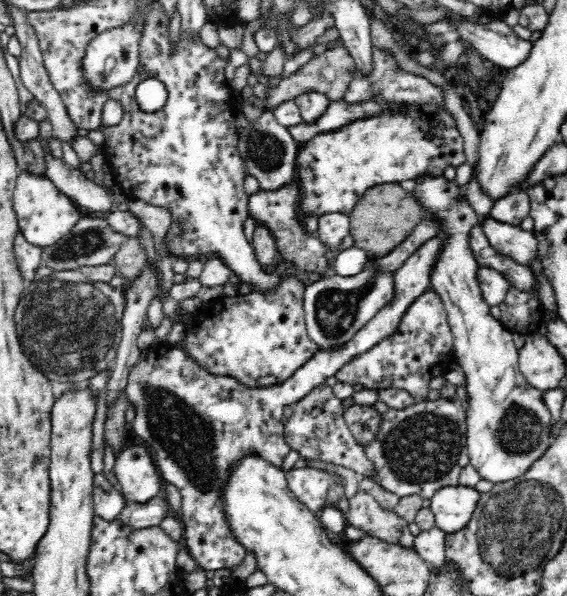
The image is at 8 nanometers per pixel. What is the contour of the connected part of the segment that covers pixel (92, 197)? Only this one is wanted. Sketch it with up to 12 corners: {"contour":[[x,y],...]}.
{"contour":[[43,149],[43,171],[85,212],[110,211],[110,195]]}

